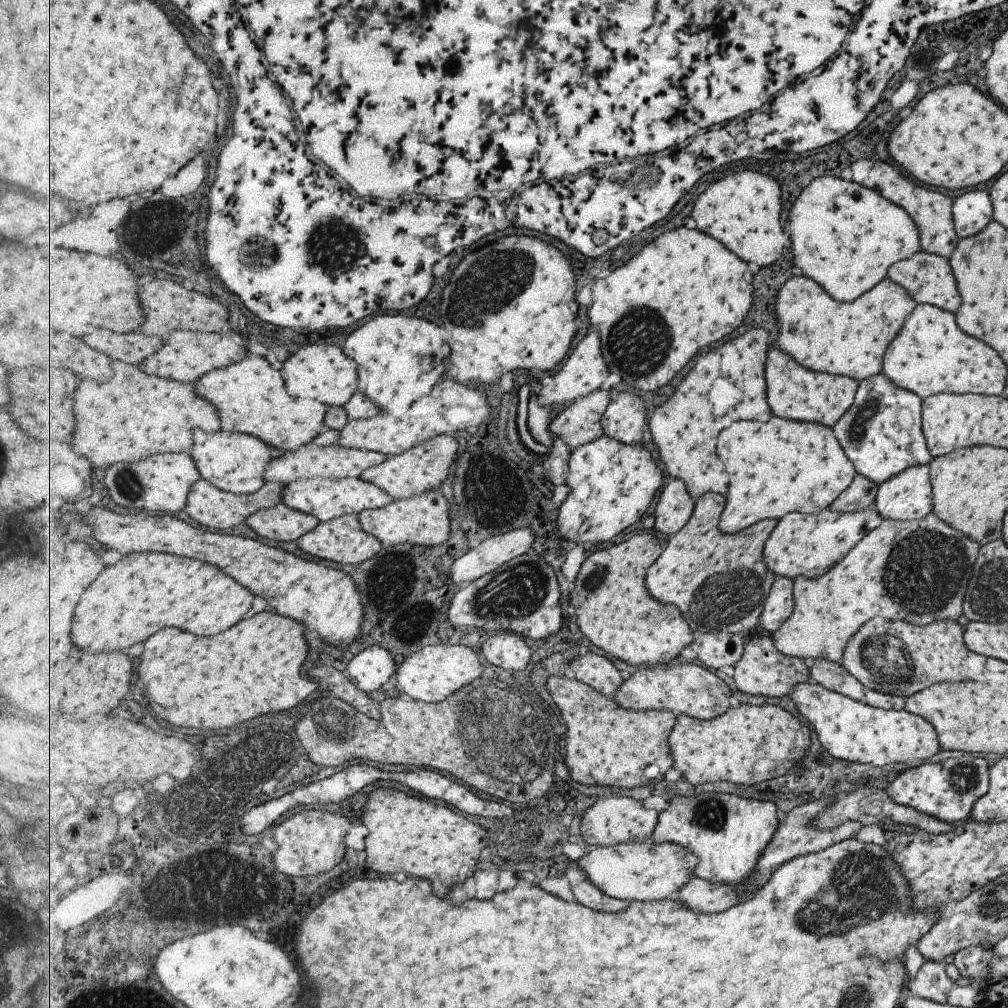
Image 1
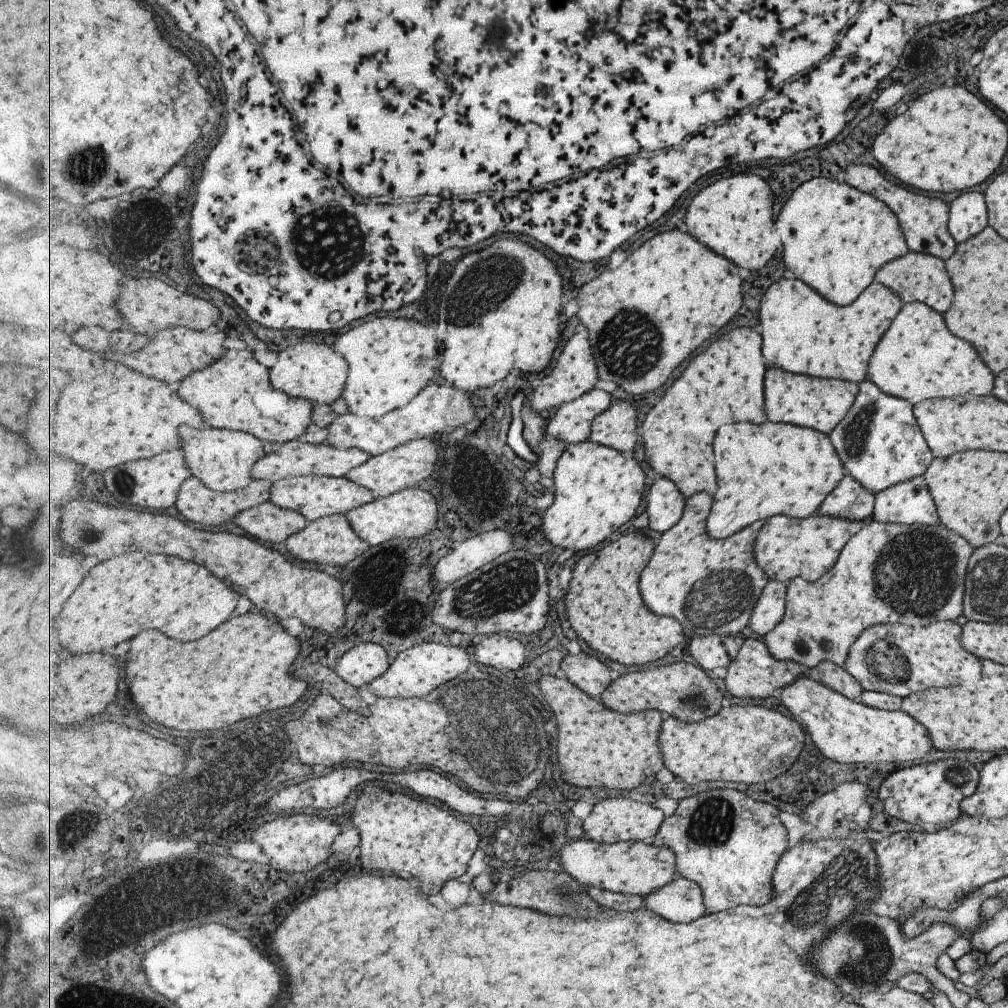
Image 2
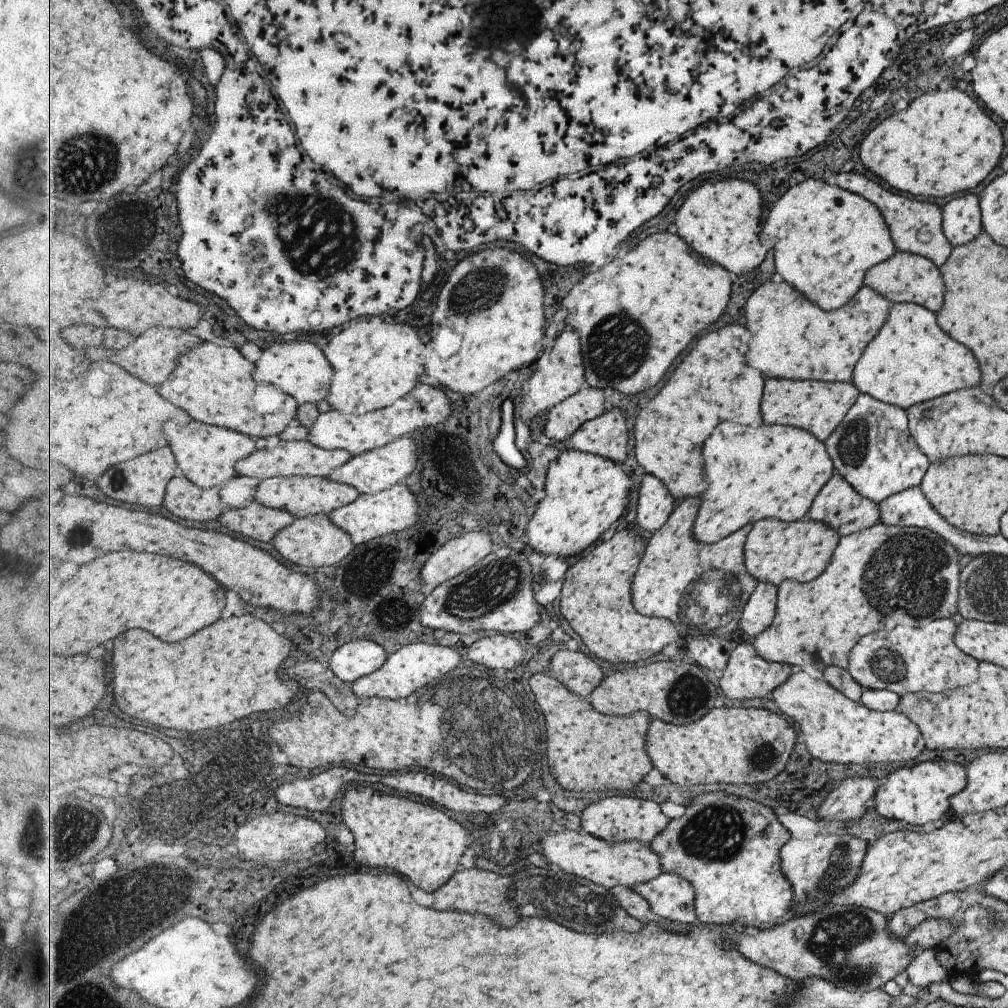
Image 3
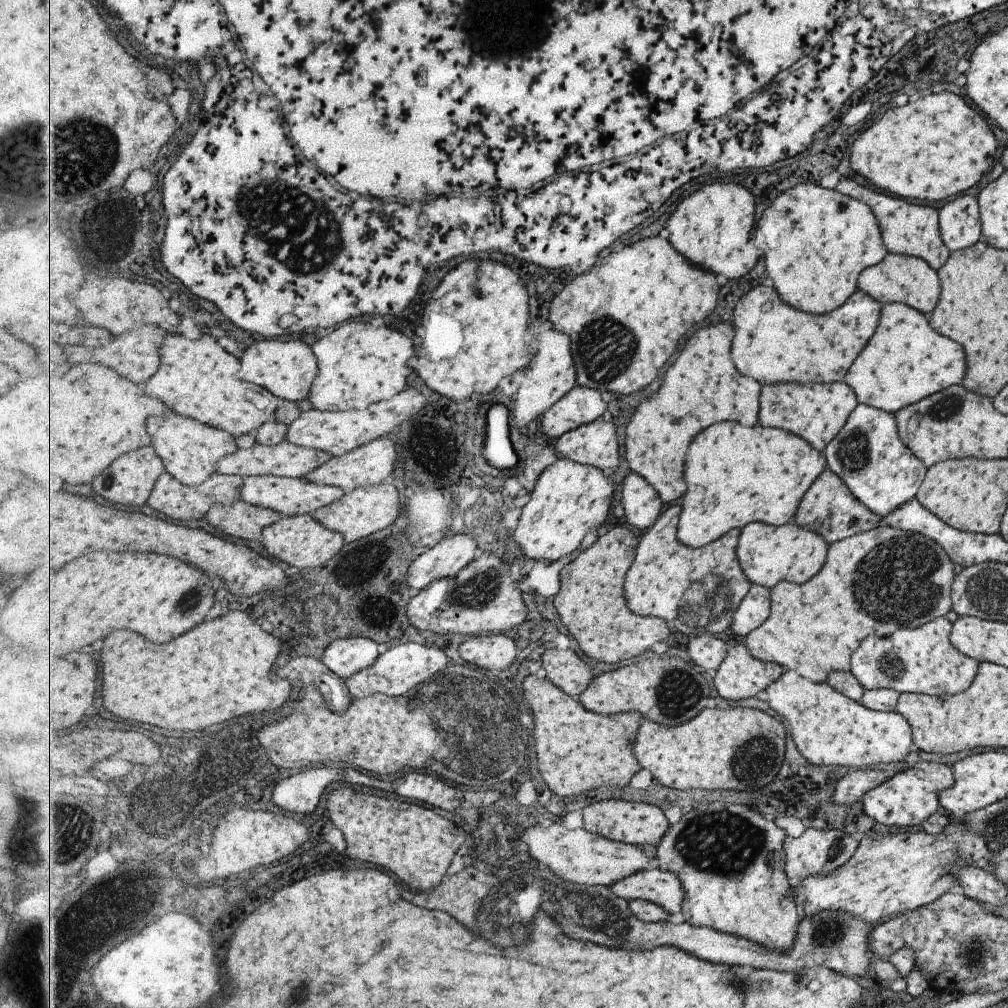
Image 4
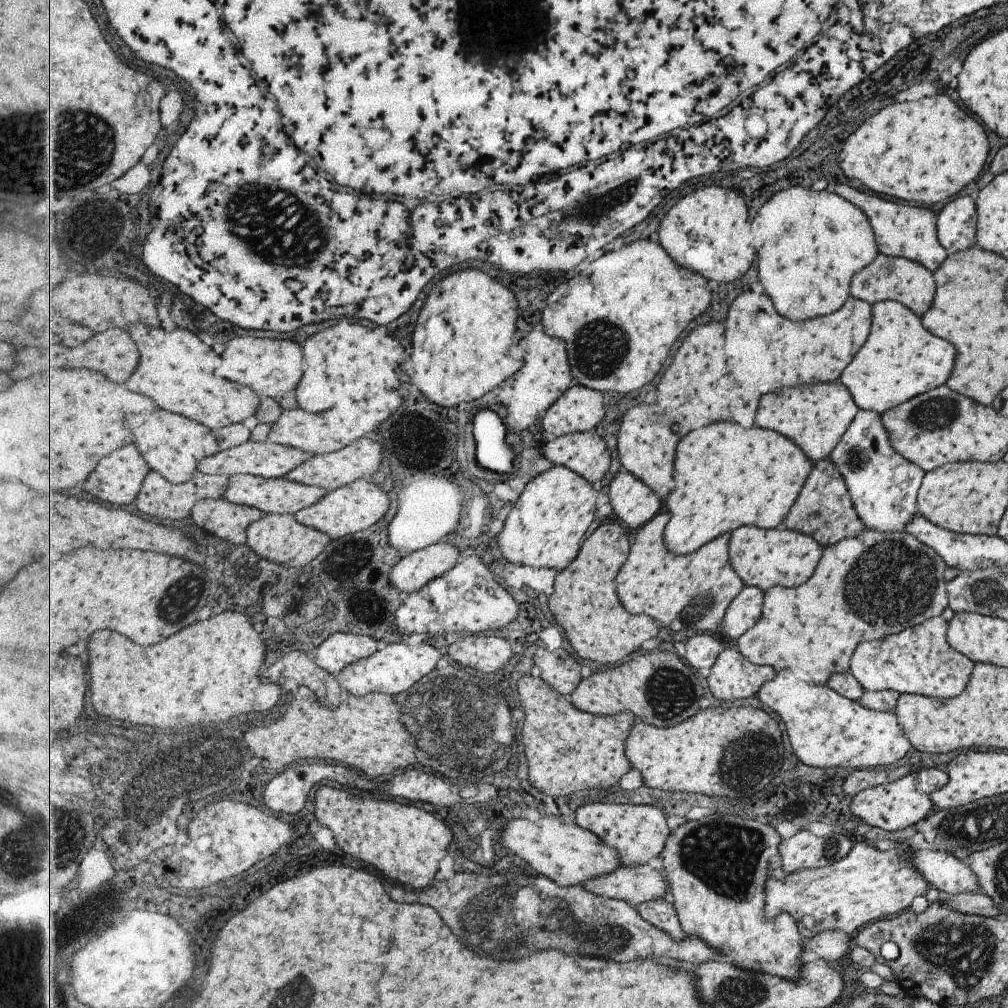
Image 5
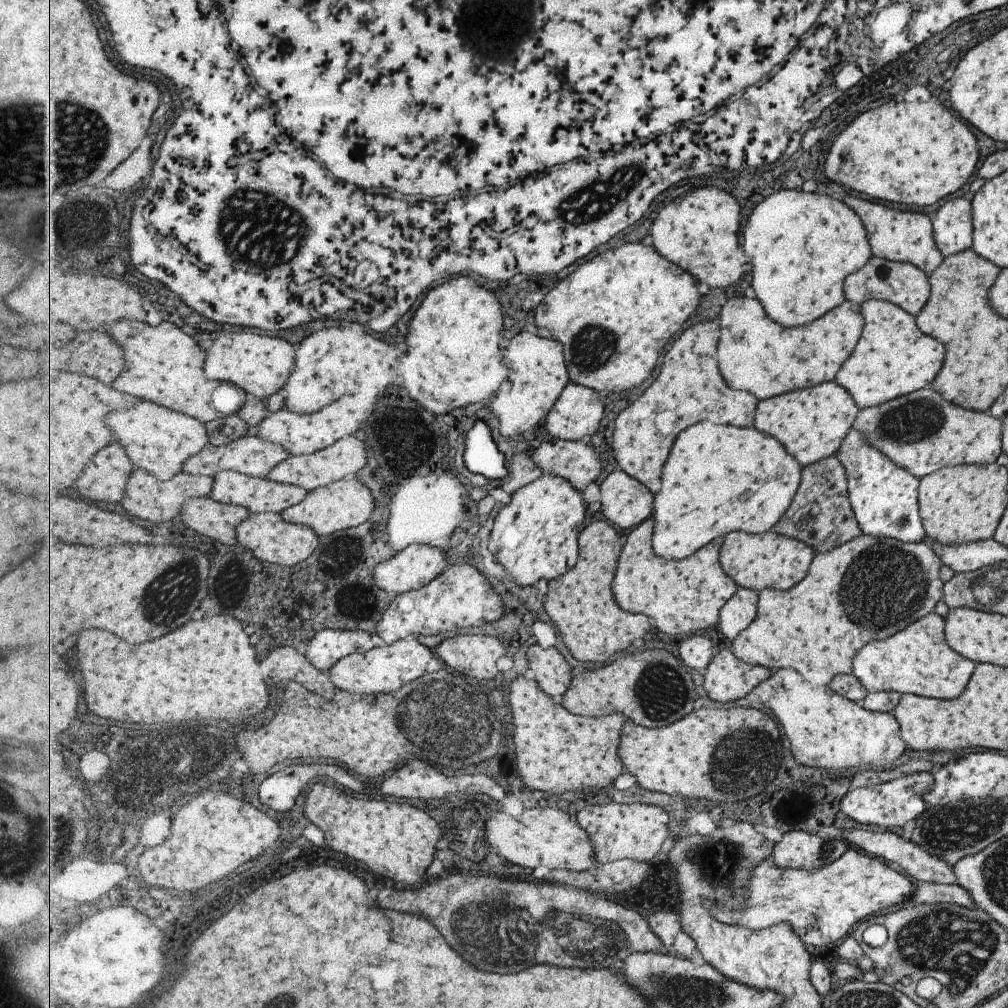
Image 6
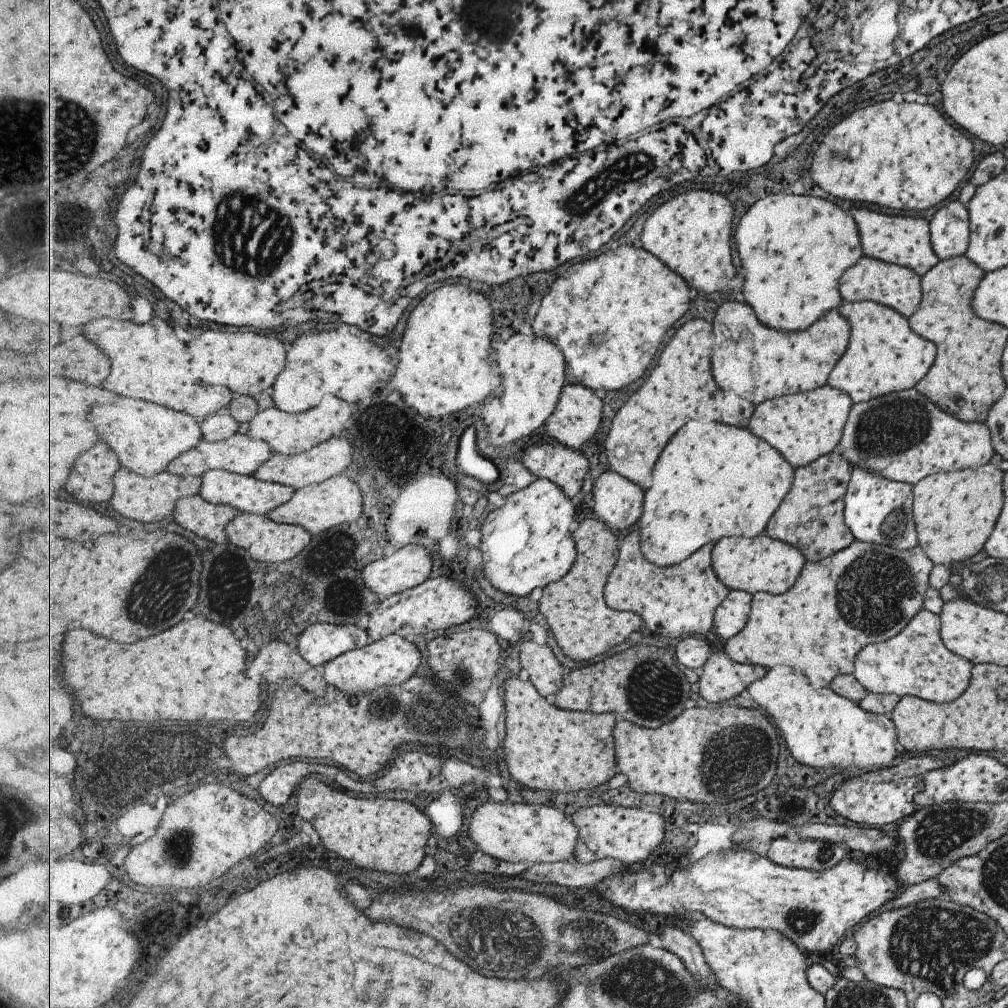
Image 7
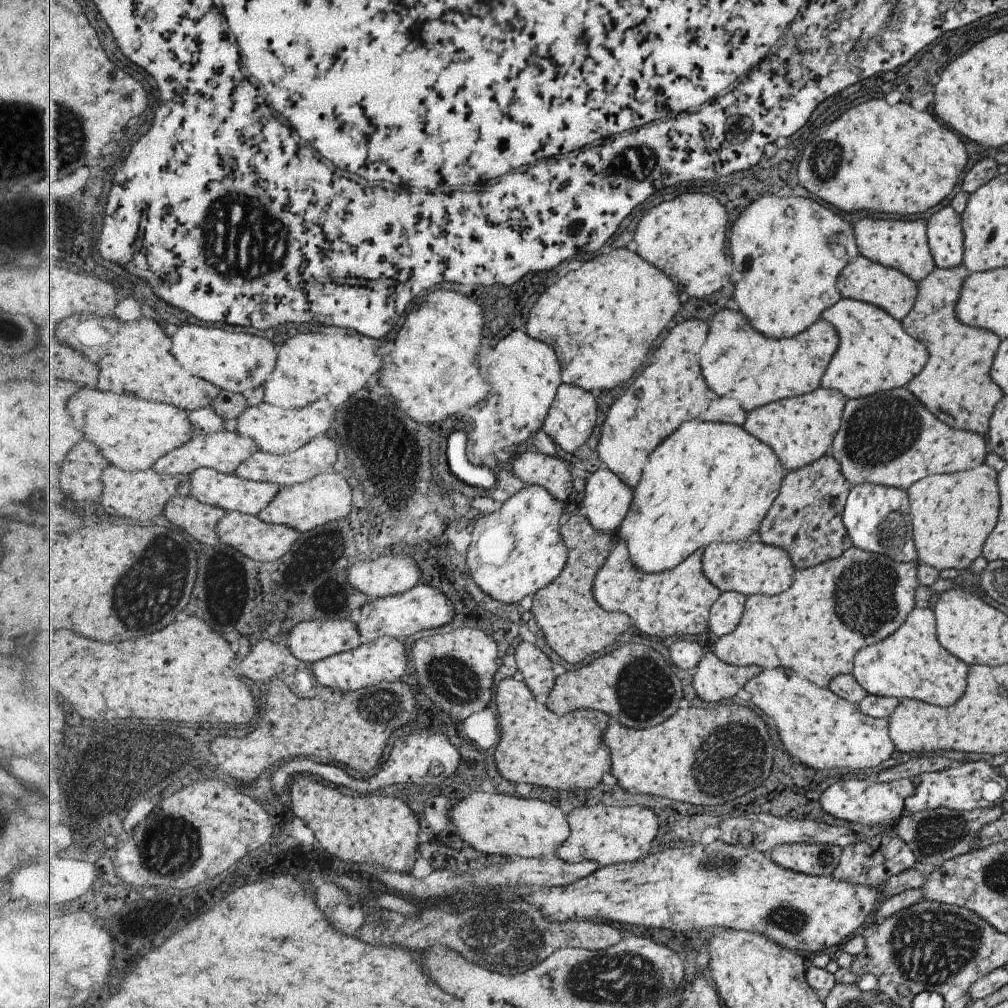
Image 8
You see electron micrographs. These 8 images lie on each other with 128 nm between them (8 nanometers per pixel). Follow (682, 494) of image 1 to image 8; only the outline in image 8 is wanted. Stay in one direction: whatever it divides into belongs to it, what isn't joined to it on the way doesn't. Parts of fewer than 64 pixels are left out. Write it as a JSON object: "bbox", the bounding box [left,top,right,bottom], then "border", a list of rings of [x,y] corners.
{"bbox":[582,469,635,532],"border":[[[611,469],[595,471],[587,479],[582,513],[603,532],[615,532],[634,504],[635,490]]]}

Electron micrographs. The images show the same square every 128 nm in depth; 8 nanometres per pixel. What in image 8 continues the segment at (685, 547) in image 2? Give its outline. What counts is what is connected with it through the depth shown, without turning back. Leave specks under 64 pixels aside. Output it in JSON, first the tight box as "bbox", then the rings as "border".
{"bbox":[595,539,723,638],"border":[[[619,539],[595,578],[595,598],[605,610],[629,614],[634,626],[645,634],[661,638],[699,636],[709,630],[709,612],[723,593],[703,572],[705,551],[696,550],[677,568],[649,574],[631,562],[627,542]]]}

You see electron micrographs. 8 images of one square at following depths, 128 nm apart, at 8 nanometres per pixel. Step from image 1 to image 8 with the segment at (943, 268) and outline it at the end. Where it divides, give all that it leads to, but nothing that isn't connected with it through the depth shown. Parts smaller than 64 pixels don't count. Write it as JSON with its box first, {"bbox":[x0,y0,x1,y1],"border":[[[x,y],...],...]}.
{"bbox":[839,254,916,321],"border":[[[859,254],[847,270],[843,270],[843,278],[839,278],[839,290],[843,290],[842,298],[852,298],[863,302],[871,303],[873,306],[885,310],[891,318],[900,321],[911,310],[916,297],[916,283],[901,274],[899,270],[885,267],[882,264],[871,262]]]}

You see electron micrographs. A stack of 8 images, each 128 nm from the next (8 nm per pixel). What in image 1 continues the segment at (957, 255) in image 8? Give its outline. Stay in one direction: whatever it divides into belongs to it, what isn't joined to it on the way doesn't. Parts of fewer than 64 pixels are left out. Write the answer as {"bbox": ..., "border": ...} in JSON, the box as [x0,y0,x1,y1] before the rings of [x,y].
{"bbox":[952,190,992,239],"border":[[[969,190],[952,200],[952,222],[959,239],[977,234],[992,220],[992,206],[988,192]]]}

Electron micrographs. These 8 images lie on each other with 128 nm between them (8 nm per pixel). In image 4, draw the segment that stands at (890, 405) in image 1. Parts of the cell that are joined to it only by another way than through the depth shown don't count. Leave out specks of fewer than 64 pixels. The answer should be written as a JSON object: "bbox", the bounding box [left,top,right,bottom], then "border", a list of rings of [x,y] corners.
{"bbox":[823,403,926,519],"border":[[[866,403],[857,404],[837,436],[823,449],[826,467],[849,487],[851,494],[872,514],[882,519],[903,502],[914,498],[926,466],[899,440],[895,414]]]}

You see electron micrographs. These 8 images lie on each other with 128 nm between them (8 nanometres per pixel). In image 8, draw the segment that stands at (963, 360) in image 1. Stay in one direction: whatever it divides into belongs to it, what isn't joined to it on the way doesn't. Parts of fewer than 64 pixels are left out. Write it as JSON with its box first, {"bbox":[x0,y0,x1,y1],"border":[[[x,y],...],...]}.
{"bbox":[819,298,927,399],"border":[[[841,298],[823,314],[825,322],[831,322],[837,332],[837,350],[829,360],[819,387],[841,391],[846,399],[870,397],[872,394],[905,387],[927,360],[927,348],[923,342],[911,338],[900,324],[885,310],[871,303]]]}

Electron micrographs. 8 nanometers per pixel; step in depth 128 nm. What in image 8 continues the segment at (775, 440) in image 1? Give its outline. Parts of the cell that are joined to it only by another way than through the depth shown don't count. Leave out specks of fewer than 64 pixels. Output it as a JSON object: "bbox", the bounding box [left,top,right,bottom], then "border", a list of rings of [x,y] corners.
{"bbox":[618,420,788,574],"border":[[[697,420],[685,422],[659,450],[643,471],[641,484],[634,488],[634,504],[618,530],[619,539],[625,540],[631,562],[649,574],[677,568],[696,550],[714,543],[735,543],[755,539],[761,525],[778,500],[788,471],[778,454],[766,442],[751,436],[743,426],[735,424],[701,424]]]}

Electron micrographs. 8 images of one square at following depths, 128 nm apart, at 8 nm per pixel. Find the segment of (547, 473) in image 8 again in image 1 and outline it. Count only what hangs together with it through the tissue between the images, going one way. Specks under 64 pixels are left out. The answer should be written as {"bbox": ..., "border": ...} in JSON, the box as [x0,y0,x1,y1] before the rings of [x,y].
{"bbox":[602,392,647,446],"border":[[[621,392],[611,401],[603,415],[602,426],[609,438],[617,438],[625,444],[635,446],[643,442],[647,422],[647,408],[641,396],[633,392]]]}

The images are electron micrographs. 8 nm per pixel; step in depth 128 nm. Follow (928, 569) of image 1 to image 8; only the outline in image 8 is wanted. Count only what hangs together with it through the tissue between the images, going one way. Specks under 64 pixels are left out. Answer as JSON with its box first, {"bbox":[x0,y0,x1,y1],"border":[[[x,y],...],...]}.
{"bbox":[713,544,919,688],"border":[[[852,544],[837,558],[799,569],[789,590],[778,595],[748,597],[742,624],[734,633],[718,638],[713,645],[714,653],[723,662],[741,667],[759,664],[771,670],[783,666],[815,686],[826,688],[837,674],[852,672],[853,657],[860,648],[891,636],[905,622],[907,614],[913,610],[913,593],[919,586],[918,566],[918,562],[897,562]]]}

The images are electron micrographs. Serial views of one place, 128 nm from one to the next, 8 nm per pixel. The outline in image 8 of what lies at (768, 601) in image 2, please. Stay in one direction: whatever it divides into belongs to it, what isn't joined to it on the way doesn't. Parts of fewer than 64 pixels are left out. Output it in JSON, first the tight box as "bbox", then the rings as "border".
{"bbox":[711,591,748,638],"border":[[[725,591],[711,609],[711,634],[718,638],[734,633],[742,624],[748,597],[737,591]]]}

